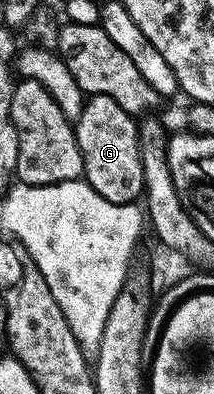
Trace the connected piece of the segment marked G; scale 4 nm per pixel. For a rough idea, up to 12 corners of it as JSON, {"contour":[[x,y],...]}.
{"contour":[[89,96],[75,121],[83,179],[107,202],[145,191],[138,121]]}

